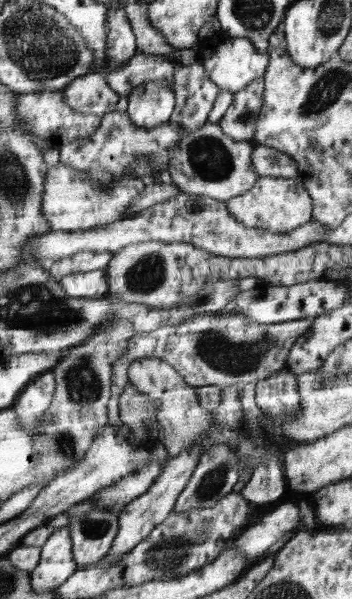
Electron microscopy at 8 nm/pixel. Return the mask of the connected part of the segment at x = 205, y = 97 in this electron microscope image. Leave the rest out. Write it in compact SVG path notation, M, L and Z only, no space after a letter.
M198 62L187 66L178 66L175 70L175 106L170 122L176 122L181 127L181 134L186 135L200 129L207 122L210 110L218 97L219 87L214 83L203 65Z

